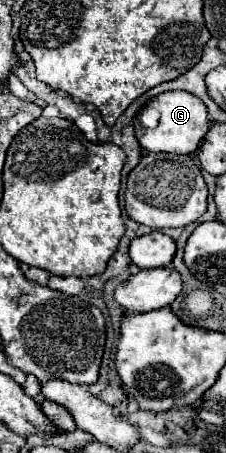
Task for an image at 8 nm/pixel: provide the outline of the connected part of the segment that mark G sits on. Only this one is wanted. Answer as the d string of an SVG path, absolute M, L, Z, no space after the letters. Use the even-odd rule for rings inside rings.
M164 92L158 94L154 100L150 100L148 112L156 114L154 126L140 126L136 128L136 138L140 146L148 152L174 152L174 154L192 154L202 144L208 128L210 118L206 112L206 106L200 98L196 98L190 92Z

